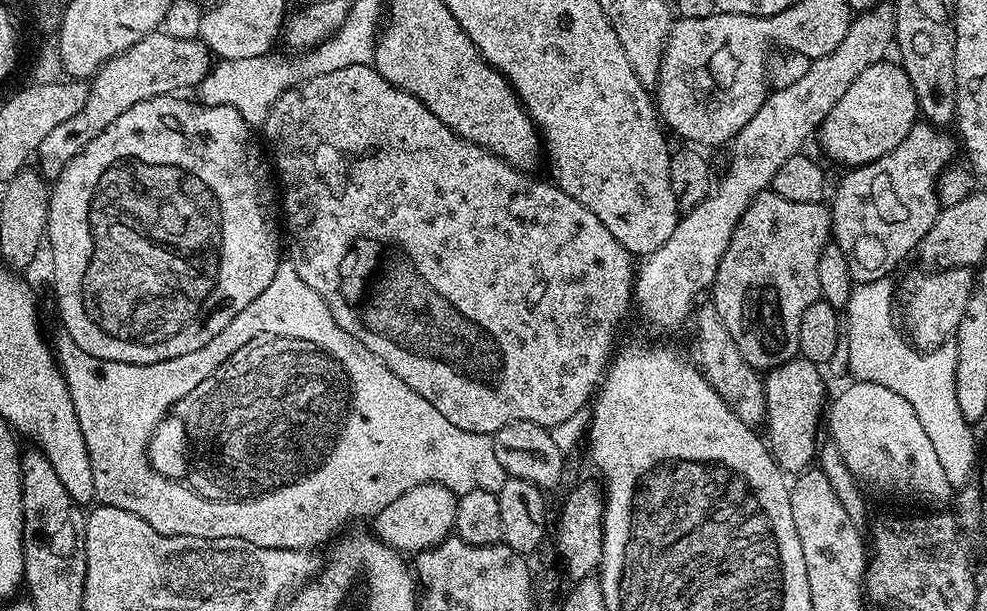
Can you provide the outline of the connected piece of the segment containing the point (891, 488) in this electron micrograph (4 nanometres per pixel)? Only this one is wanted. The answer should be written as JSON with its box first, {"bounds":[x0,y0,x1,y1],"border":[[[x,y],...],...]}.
{"bounds":[826,380,954,510],"border":[[[856,380],[849,388],[844,388],[836,396],[836,401],[826,408],[826,432],[831,443],[838,446],[838,454],[842,454],[842,462],[850,466],[850,470],[869,489],[877,488],[896,500],[905,500],[908,504],[925,504],[928,510],[944,510],[953,503],[954,489],[946,482],[946,474],[938,463],[938,453],[934,450],[926,430],[922,430],[922,422],[918,422],[918,414],[914,414],[914,406],[902,398],[902,394],[894,394],[894,390],[886,390],[886,386],[878,386],[869,380]]]}

